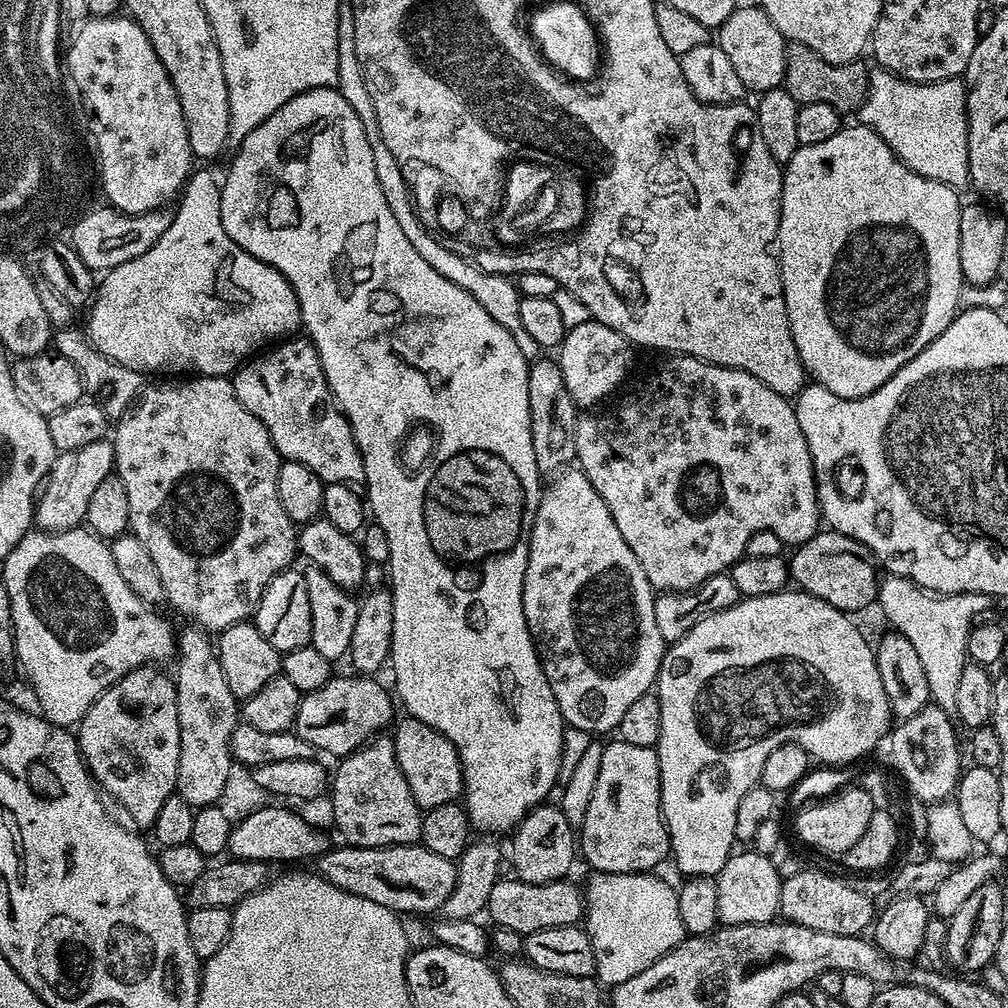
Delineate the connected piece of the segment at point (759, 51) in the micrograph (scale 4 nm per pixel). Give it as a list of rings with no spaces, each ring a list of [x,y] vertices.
[[[759,6],[753,8],[737,7],[735,12],[726,18],[726,22],[718,29],[718,45],[723,50],[731,65],[734,66],[747,91],[752,94],[769,92],[781,87],[786,74],[786,50],[788,44],[784,35],[770,22],[764,9]]]

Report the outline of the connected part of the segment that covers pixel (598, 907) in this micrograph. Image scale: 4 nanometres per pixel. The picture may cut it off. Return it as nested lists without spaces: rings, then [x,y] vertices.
[[[593,871],[591,875],[588,885],[582,888],[585,906],[582,920],[594,946],[594,976],[601,985],[615,986],[626,982],[626,978],[634,978],[634,974],[658,962],[658,958],[685,939],[682,914],[678,914],[677,889],[659,880],[656,874]]]

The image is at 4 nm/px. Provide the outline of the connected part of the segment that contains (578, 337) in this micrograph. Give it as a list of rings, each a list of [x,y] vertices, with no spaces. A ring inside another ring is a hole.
[[[590,319],[567,329],[558,349],[558,363],[572,401],[581,409],[588,410],[596,406],[591,404],[606,399],[627,378],[632,368],[632,352],[633,345],[626,337],[618,334],[618,330],[610,330],[610,326],[602,326],[602,322],[597,320]]]

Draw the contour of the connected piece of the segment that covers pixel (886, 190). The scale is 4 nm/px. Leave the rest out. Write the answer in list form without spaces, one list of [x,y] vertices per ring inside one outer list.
[[[859,122],[853,123],[853,128],[841,127],[834,138],[826,138],[826,142],[817,142],[814,146],[800,146],[790,160],[783,165],[784,185],[782,186],[782,202],[780,203],[780,225],[776,235],[775,247],[778,249],[780,262],[780,277],[786,302],[786,314],[790,322],[790,334],[794,338],[794,346],[798,346],[798,358],[802,358],[805,373],[815,383],[821,384],[830,394],[838,394],[838,398],[853,400],[868,396],[878,386],[898,374],[910,358],[914,358],[956,316],[959,304],[959,294],[966,285],[959,264],[959,216],[962,207],[961,193],[937,180],[926,178],[914,170],[910,170],[890,150],[890,146],[877,134],[873,128]]]

